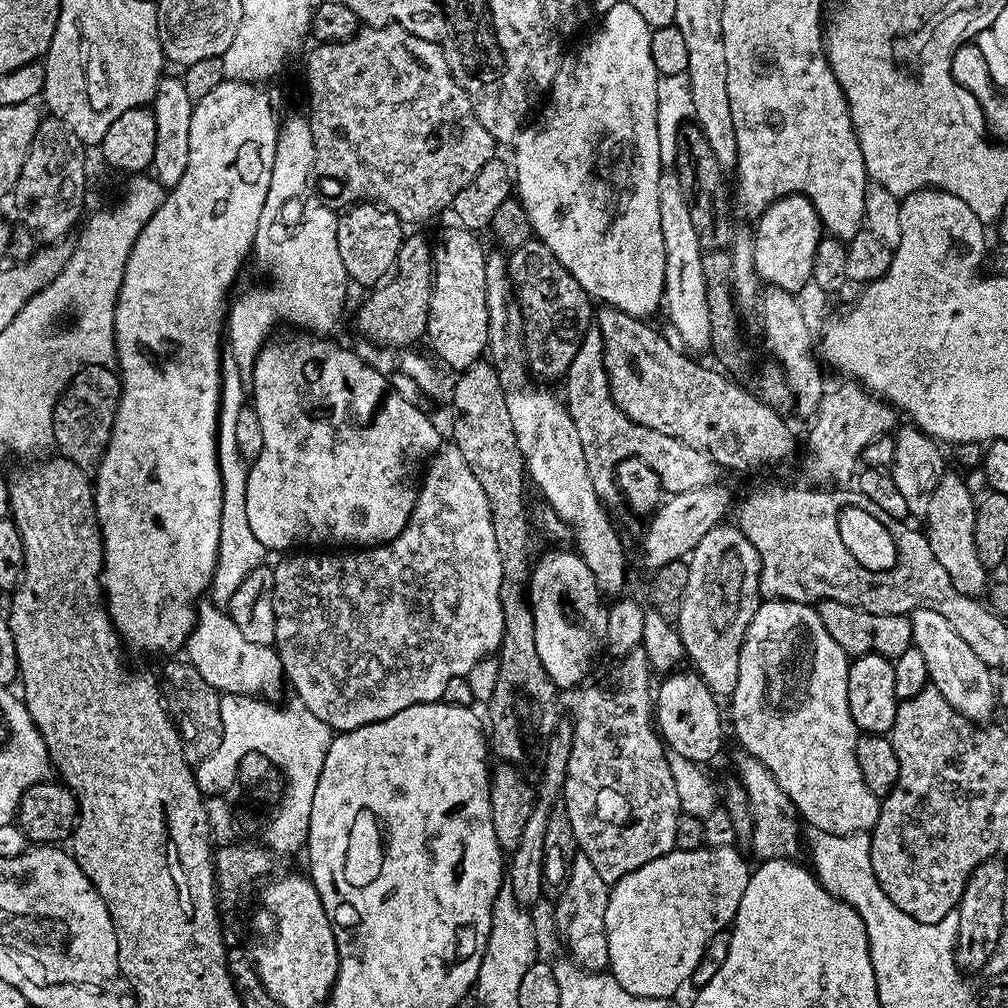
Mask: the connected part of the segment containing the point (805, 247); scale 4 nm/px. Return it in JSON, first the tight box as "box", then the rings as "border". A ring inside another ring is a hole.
{"box":[754,194,822,294],"border":[[[795,194],[775,200],[772,205],[755,221],[754,231],[754,266],[757,277],[765,285],[780,287],[784,291],[800,294],[804,287],[812,284],[814,270],[814,250],[818,250],[818,242],[822,239],[822,225],[814,206],[805,196]]]}

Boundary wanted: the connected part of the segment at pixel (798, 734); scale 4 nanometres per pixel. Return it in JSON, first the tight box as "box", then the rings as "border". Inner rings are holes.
{"box":[730,599,880,834],"border":[[[765,599],[758,606],[758,610],[744,635],[742,650],[738,658],[738,686],[734,686],[730,697],[730,703],[732,703],[732,724],[730,720],[730,728],[731,731],[732,728],[736,731],[736,736],[740,739],[741,746],[744,747],[741,749],[747,755],[758,758],[758,762],[762,762],[766,766],[766,770],[770,770],[770,774],[778,782],[778,786],[782,786],[784,793],[792,799],[792,804],[800,813],[803,823],[808,828],[826,830],[826,834],[871,833],[872,827],[878,822],[878,814],[880,813],[880,800],[874,794],[870,794],[866,782],[862,782],[862,770],[858,770],[858,758],[854,754],[858,729],[854,718],[850,718],[850,702],[848,701],[849,663],[850,657],[842,650],[842,646],[838,646],[838,642],[834,642],[834,638],[830,638],[830,630],[826,630],[826,626],[822,626],[820,613],[813,605],[799,604],[793,600]]]}

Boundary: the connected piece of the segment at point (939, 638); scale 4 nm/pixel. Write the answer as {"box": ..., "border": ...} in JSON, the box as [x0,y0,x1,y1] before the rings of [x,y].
{"box":[910,609,998,722],"border":[[[914,609],[910,613],[912,622],[912,642],[915,648],[922,650],[926,661],[926,670],[931,687],[937,688],[956,712],[973,722],[988,722],[992,711],[998,707],[998,684],[992,676],[993,669],[974,654],[966,641],[950,626],[937,611]]]}

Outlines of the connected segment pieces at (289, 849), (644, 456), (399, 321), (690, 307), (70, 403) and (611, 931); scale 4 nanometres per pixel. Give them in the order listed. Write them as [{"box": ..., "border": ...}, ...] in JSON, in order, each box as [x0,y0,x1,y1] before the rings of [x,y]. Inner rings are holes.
[{"box":[219,693,334,856],"border":[[[223,693],[219,712],[226,722],[234,716],[260,718],[260,755],[264,755],[282,773],[284,794],[279,806],[284,809],[284,820],[288,820],[288,840],[280,840],[280,856],[300,853],[307,847],[310,830],[310,813],[314,802],[315,787],[322,774],[326,753],[334,735],[332,728],[315,717],[304,703],[276,703],[261,697]]]},{"box":[566,326,718,502],"border":[[[593,326],[585,332],[578,346],[578,354],[574,354],[574,362],[570,362],[568,367],[566,383],[566,407],[578,430],[578,438],[582,438],[586,470],[601,500],[611,502],[615,496],[621,495],[616,468],[623,460],[630,458],[646,462],[646,466],[658,474],[660,487],[668,494],[717,483],[718,466],[708,455],[694,450],[694,446],[686,446],[686,442],[678,438],[670,438],[670,434],[658,434],[658,430],[650,430],[626,418],[623,410],[613,402],[612,385],[608,382],[608,371],[604,368],[604,341],[600,338],[599,328]]]},{"box":[356,235,434,349],"border":[[[405,235],[396,255],[394,271],[383,286],[367,293],[356,312],[357,333],[374,334],[374,340],[385,348],[407,349],[425,339],[428,311],[432,297],[432,254],[434,248],[424,236]]]},{"box":[658,170,712,353],"border":[[[674,170],[661,171],[658,178],[658,219],[662,221],[662,242],[666,245],[662,308],[663,311],[668,311],[667,323],[678,330],[678,341],[689,353],[707,353],[712,346],[712,335],[710,305],[706,303],[706,274],[702,274],[702,257],[705,251],[698,242],[698,234],[694,231],[690,218],[690,206],[686,206],[682,182],[678,182],[678,174]]]},{"box":[52,364,120,470],"border":[[[91,364],[78,370],[61,392],[52,415],[52,439],[60,447],[59,455],[85,470],[95,469],[108,449],[119,404],[120,378],[109,365]]]},{"box":[606,844,750,998],"border":[[[727,844],[721,848],[709,848],[703,846],[698,849],[686,850],[685,852],[673,850],[670,854],[654,858],[654,862],[646,862],[638,870],[626,874],[615,884],[611,885],[606,906],[606,942],[608,943],[608,968],[610,975],[623,986],[630,990],[630,994],[638,994],[646,998],[672,998],[672,995],[685,983],[691,981],[694,970],[700,965],[702,954],[708,951],[708,944],[717,934],[723,933],[736,918],[738,902],[742,902],[742,894],[746,894],[746,886],[750,875],[750,864],[744,861],[745,854],[739,847]]]}]

